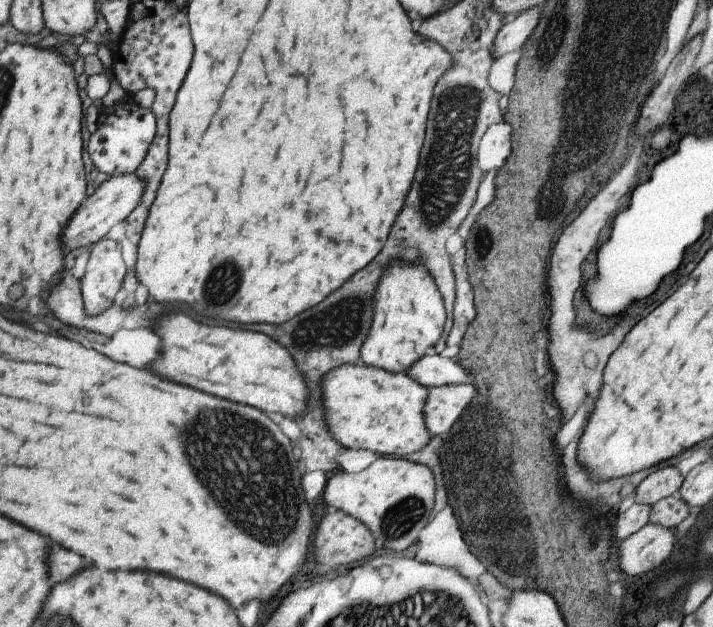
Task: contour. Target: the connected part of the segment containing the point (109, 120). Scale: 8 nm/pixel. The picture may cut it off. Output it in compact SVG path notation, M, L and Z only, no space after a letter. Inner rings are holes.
M121 105L106 107L99 114L98 128L91 134L86 150L95 171L116 175L129 175L139 168L157 131L157 120L152 109L126 110Z

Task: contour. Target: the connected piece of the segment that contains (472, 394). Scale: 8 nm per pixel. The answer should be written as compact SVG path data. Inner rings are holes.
M470 382L427 387L423 415L431 436L446 434L452 428L462 410L476 397L477 386L477 382Z

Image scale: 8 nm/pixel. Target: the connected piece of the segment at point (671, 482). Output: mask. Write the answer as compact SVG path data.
M677 467L655 468L636 488L635 502L652 506L663 498L679 493L684 476Z

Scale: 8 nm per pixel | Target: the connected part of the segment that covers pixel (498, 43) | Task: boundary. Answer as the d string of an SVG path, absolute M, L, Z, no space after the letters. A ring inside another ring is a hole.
M541 6L528 9L520 13L512 22L507 22L500 27L493 42L494 50L491 52L491 56L497 59L520 50L538 24L540 11Z

